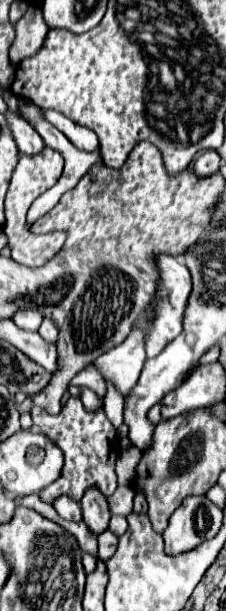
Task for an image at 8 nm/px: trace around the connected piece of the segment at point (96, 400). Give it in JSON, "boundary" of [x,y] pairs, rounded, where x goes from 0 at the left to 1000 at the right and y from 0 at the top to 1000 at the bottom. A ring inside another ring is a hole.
{"boundary":[[[363,635],[363,648],[354,651],[363,651],[363,661],[372,661],[372,668],[389,674],[451,671],[451,651],[425,642],[407,642],[398,635]]]}

